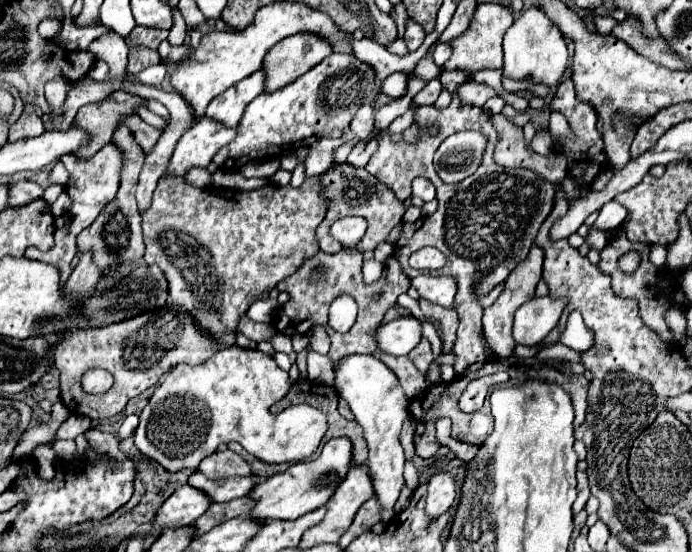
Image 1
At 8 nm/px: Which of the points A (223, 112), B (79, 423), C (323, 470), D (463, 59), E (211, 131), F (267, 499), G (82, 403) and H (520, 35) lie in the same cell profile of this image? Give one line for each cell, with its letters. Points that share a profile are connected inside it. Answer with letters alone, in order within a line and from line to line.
A
B
C F
D
E
G
H

